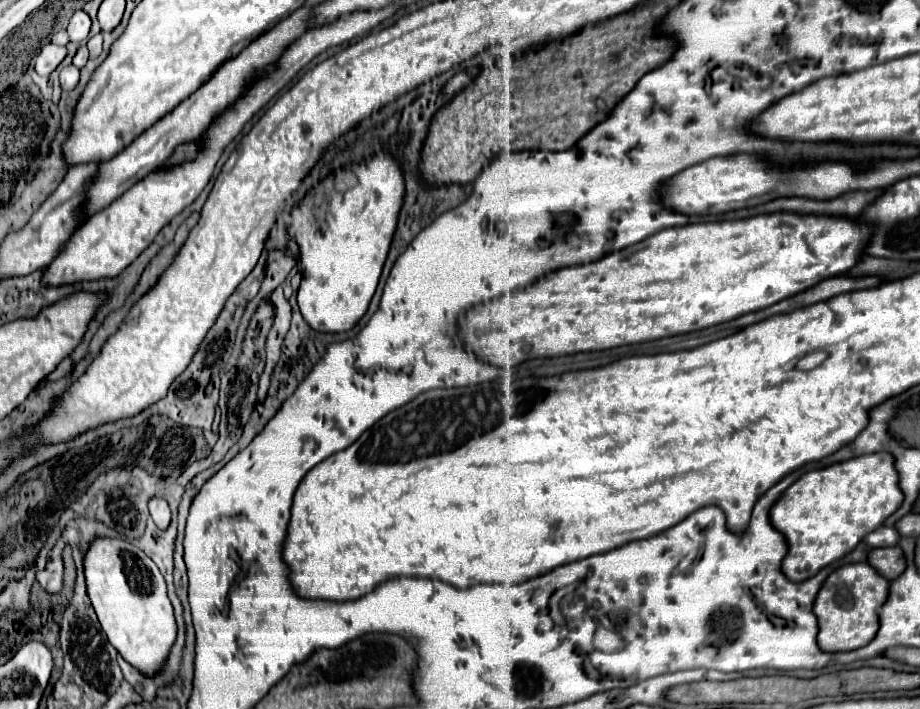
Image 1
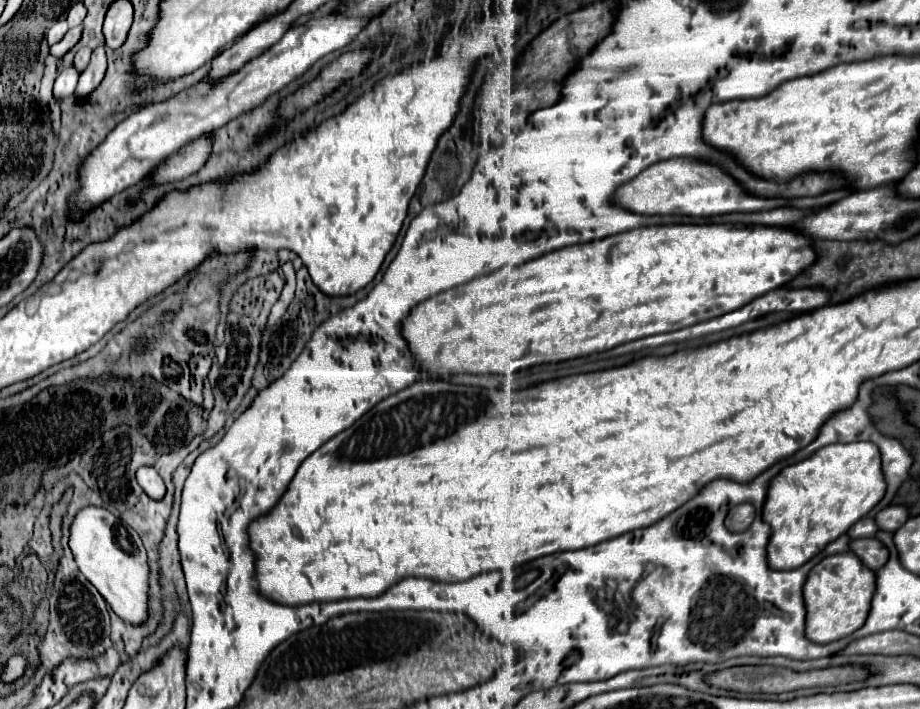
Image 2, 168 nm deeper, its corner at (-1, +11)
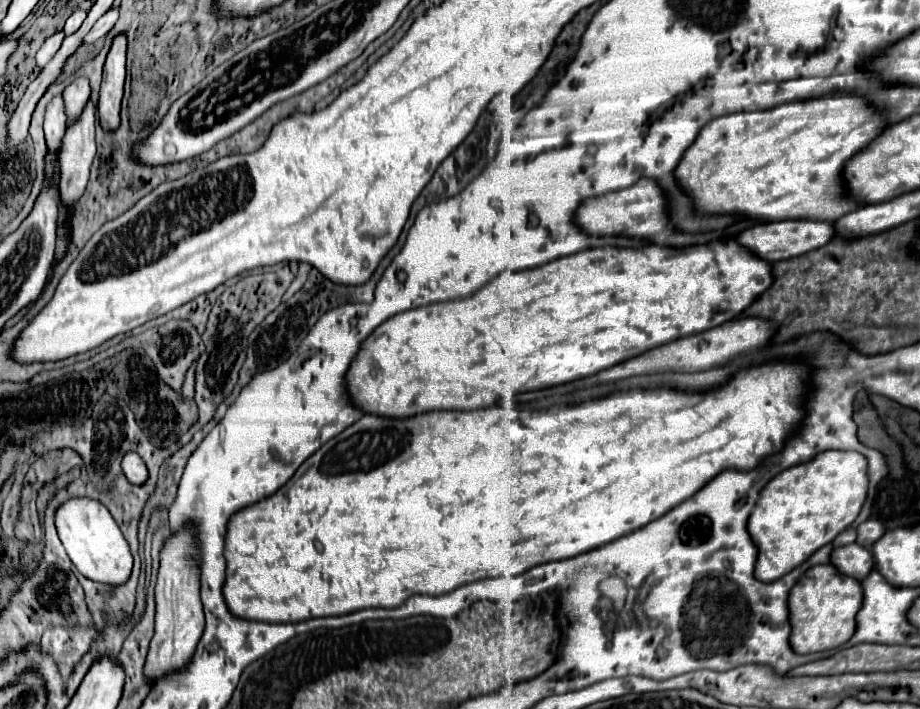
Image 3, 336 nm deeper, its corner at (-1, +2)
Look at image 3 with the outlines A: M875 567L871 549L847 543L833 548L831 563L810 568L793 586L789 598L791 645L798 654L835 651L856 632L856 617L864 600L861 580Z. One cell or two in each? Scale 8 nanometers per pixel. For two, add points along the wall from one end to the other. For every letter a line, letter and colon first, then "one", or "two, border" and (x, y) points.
A: two, border (830, 563), (841, 573), (850, 575), (860, 581)

